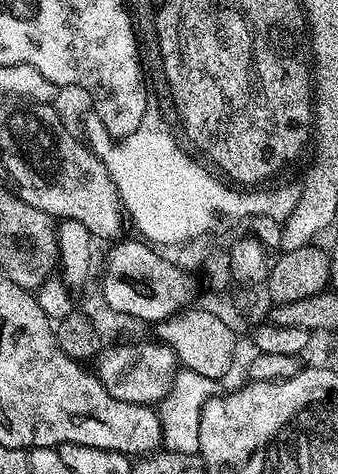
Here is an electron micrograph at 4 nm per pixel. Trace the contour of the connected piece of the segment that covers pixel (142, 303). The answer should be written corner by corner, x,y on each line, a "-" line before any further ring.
143,239
124,240
117,240
111,246
113,249
104,257
104,274
101,275
100,287
98,286
100,297
114,311
133,317
140,323
157,323
179,313
188,297
185,270
176,261
167,261
160,254
163,252
157,251

